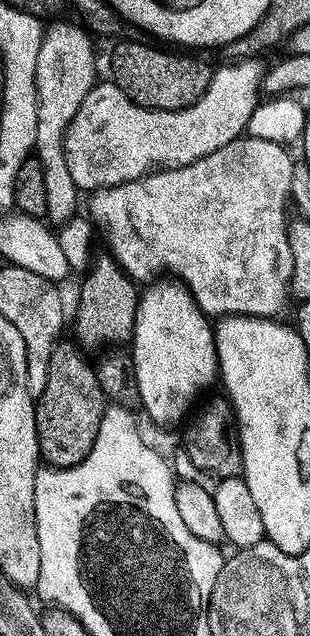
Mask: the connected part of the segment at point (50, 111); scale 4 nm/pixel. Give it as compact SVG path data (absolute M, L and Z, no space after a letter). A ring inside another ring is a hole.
M53 21L44 26L39 43L39 59L35 62L35 87L37 88L37 102L39 103L39 127L35 127L35 156L43 167L43 180L47 186L47 217L50 222L64 223L78 212L77 196L79 190L75 179L71 179L71 171L67 171L65 158L65 132L75 119L75 111L79 109L83 99L98 84L97 57L93 54L94 38L87 32L84 24L76 25L73 21Z

